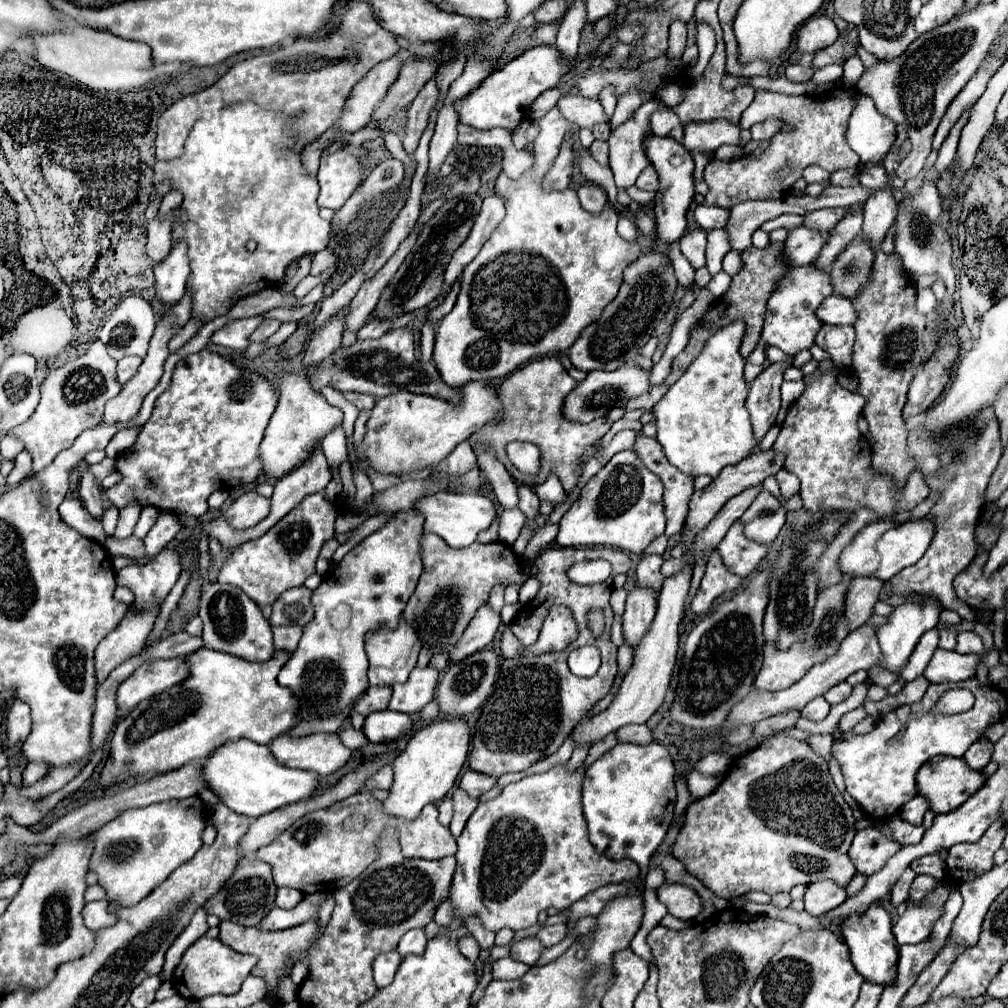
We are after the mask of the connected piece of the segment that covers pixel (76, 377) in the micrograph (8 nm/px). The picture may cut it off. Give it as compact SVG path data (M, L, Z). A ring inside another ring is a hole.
M94 340L84 356L52 370L40 388L42 400L36 412L12 430L12 434L16 434L24 442L24 448L32 454L34 472L44 470L58 452L70 448L82 430L94 428L100 420L104 420L104 404L114 398L122 386L116 380L116 360L112 360L100 340Z

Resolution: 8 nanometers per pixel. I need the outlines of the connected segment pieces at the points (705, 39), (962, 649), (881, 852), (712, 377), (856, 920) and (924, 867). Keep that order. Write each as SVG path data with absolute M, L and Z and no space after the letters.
M696 24L696 28L698 28L696 44L698 44L698 48L700 48L700 58L698 58L698 64L688 70L688 74L690 74L692 78L698 78L698 76L704 72L710 56L714 54L714 44L716 44L716 42L714 42L714 30L712 30L708 24Z
M960 632L956 638L956 648L958 654L986 654L982 646L982 638L974 632Z
M866 828L866 830L856 832L848 854L860 874L872 876L880 868L884 868L886 860L890 856L894 856L896 850L900 850L900 848L902 848L902 844L888 840L884 834L880 834L880 830Z
M734 320L714 332L698 358L654 406L658 442L664 446L668 460L690 476L718 476L724 466L744 460L756 444L744 406L748 396L744 358L738 354L744 330L744 320Z
M870 906L864 914L848 916L842 922L842 934L850 948L854 968L866 978L876 984L888 986L896 980L896 960L898 960L898 944L892 934L892 922L888 912L882 906Z
M930 854L930 856L922 856L916 858L910 868L916 872L916 874L928 874L928 876L934 876L936 880L942 880L944 874L946 874L946 864L940 860L938 854Z

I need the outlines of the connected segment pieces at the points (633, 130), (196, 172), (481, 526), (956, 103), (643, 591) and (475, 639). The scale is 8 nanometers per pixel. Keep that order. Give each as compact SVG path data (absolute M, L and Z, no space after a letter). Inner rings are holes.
M660 100L644 102L630 120L626 120L622 126L611 132L607 140L609 160L618 188L632 186L638 174L650 164L642 140L651 134L650 116L658 108L664 108Z
M236 102L236 104L224 106L222 110L216 110L216 112L208 114L208 116L200 118L200 120L194 124L194 128L192 128L192 132L190 132L190 136L188 136L188 140L186 140L186 144L184 144L184 152L182 152L176 160L168 160L168 162L166 162L166 160L156 160L156 164L154 164L154 178L152 178L150 200L154 200L154 198L160 196L160 194L158 194L158 184L162 184L164 180L170 182L170 190L176 190L176 192L182 194L182 204L180 204L178 208L186 214L186 222L176 222L176 224L174 224L174 228L172 228L172 240L174 240L174 242L186 242L186 244L188 244L188 258L190 258L190 268L192 268L192 272L190 272L190 276L188 276L188 286L190 286L190 290L192 290L192 316L198 318L202 324L206 324L206 322L210 322L210 320L214 320L214 318L218 318L218 316L226 316L226 314L230 312L230 308L232 308L238 300L242 300L242 298L246 298L246 296L258 294L258 292L262 292L262 290L266 290L266 288L272 288L272 286L280 286L282 280L286 278L288 266L290 266L296 258L300 258L300 256L304 256L304 254L308 254L308 252L324 250L324 248L330 244L330 222L326 222L326 220L322 220L322 218L318 216L318 212L320 212L320 208L318 208L318 204L316 204L318 190L320 190L318 180L304 170L304 164L302 164L302 150L304 150L304 146L302 146L300 150L296 150L296 146L298 146L298 134L288 128L288 124L290 124L298 114L300 114L298 110L260 108L260 106L252 104L252 102ZM250 240L256 242L256 250L252 250L252 252L246 248L246 244L248 244Z
M440 492L440 494L430 494L422 500L416 502L414 506L416 510L420 508L420 512L426 516L424 522L424 530L426 532L434 532L438 536L444 538L444 542L448 542L452 548L464 548L476 542L478 534L482 530L488 530L490 524L498 518L496 506L492 500L488 500L484 494L468 494L468 492Z
M996 58L988 60L986 64L982 64L980 70L976 72L976 76L970 78L970 82L962 88L962 92L952 100L952 104L948 106L948 110L946 110L946 114L942 116L942 122L940 122L940 126L938 126L936 134L934 134L934 140L932 140L932 148L934 148L934 150L938 150L938 148L942 146L942 142L946 140L946 136L948 136L948 132L950 132L950 128L958 122L958 118L962 116L962 112L982 96L986 84L988 84L988 80L990 80L990 76L992 76L998 68L1000 68L1000 64L996 64Z
M636 586L626 600L626 612L624 612L624 638L634 648L638 646L640 638L646 634L648 626L652 624L652 618L656 614L656 592L652 588L640 588Z
M490 604L480 606L478 612L476 612L476 616L472 618L472 622L468 624L462 640L450 652L450 662L460 662L466 656L470 656L470 654L486 648L494 640L496 630L498 630L500 624L502 624L500 612L494 612L490 608Z

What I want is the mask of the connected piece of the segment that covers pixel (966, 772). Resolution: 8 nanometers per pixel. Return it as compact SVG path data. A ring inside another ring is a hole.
M934 756L932 760L928 760L918 776L918 788L922 796L928 796L930 800L930 808L938 814L942 812L950 812L956 810L960 804L964 804L968 800L968 796L972 796L974 792L980 790L980 784L986 780L988 776L984 772L972 772L972 768L968 768L964 764L964 758L950 758L950 756Z

